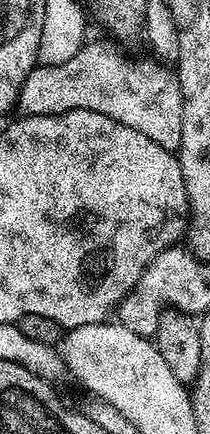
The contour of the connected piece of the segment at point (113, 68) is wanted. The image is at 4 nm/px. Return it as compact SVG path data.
M88 41L60 65L35 66L20 90L18 111L23 116L57 115L73 110L99 112L141 132L164 150L178 151L182 144L184 97L176 73L151 56L134 60L118 48L116 41L108 41Z

